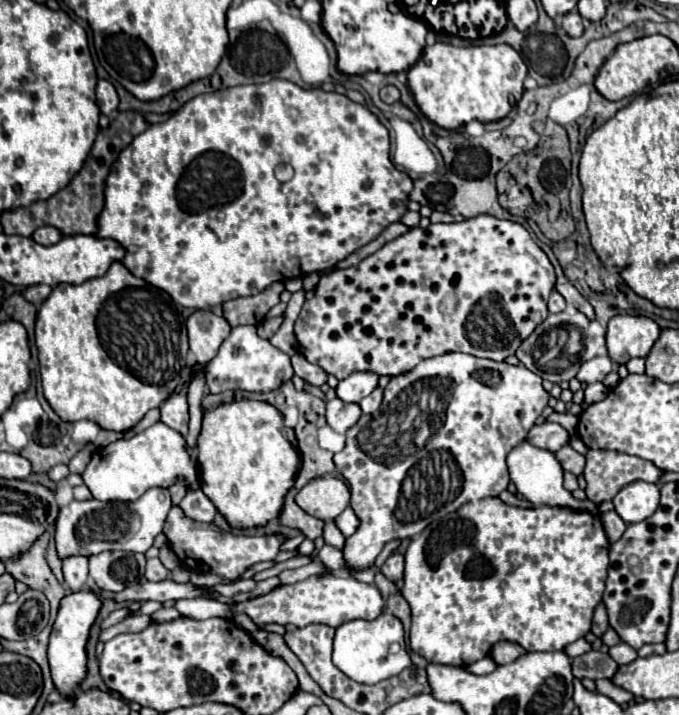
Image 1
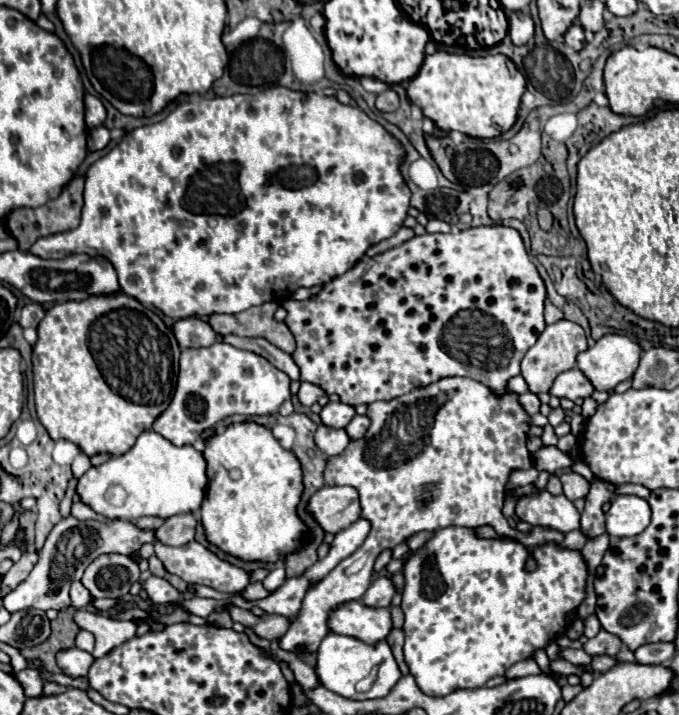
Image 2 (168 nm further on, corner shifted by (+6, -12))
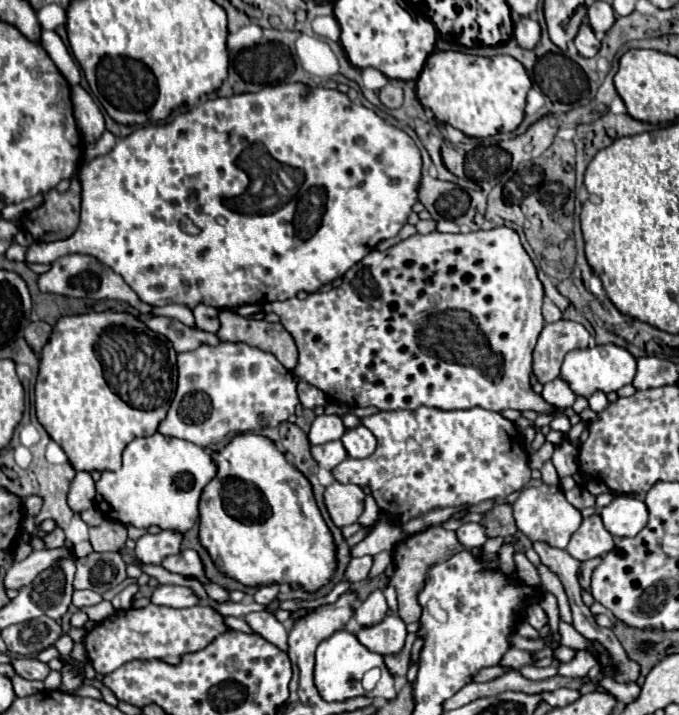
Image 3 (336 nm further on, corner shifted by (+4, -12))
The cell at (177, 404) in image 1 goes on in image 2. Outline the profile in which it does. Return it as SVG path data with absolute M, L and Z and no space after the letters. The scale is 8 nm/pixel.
M216 342L208 348L186 348L180 354L180 372L174 398L156 418L154 432L162 434L176 446L194 444L204 430L228 416L276 414L288 398L290 378L254 352L240 350L224 342Z

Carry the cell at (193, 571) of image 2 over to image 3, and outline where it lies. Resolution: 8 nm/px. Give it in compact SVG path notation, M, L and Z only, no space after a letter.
M182 550L178 554L172 554L172 556L166 556L162 560L162 566L170 572L176 572L176 574L186 574L186 576L194 576L198 578L202 584L210 584L210 580L206 578L206 572L204 572L204 564L198 556L196 550Z

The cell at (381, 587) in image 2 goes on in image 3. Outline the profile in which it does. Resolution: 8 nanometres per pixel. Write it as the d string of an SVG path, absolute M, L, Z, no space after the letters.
M378 588L374 592L370 592L370 596L358 604L354 618L358 620L360 626L370 626L370 624L378 624L384 616L388 614L388 604L386 604L386 596L384 592Z

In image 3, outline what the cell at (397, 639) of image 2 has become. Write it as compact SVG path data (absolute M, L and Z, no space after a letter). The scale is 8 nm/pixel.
M410 636L404 644L404 648L398 652L398 654L392 654L392 656L386 656L386 666L390 668L390 674L394 678L398 676L406 676L408 672L408 662L410 662L410 650L412 650L412 644L414 644L414 638Z

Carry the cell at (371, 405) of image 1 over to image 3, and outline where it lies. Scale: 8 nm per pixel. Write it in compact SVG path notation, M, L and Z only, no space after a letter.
M360 424L360 426L344 432L342 444L344 444L348 456L366 458L366 456L370 456L370 452L374 452L374 434L366 426Z

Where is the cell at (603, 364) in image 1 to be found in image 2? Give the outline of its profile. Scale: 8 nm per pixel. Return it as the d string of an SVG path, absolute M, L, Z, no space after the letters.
M572 368L568 372L562 372L552 388L548 390L550 396L556 396L556 398L570 398L570 400L576 400L576 398L588 398L590 394L594 392L590 380L578 370L578 368Z

